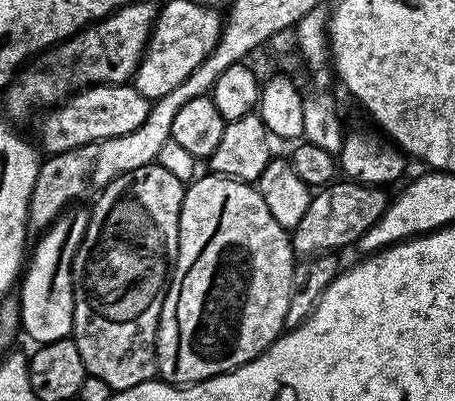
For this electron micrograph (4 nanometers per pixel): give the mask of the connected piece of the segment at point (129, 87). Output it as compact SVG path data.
M132 84L87 86L85 90L71 94L65 102L47 109L41 115L42 127L38 130L38 138L43 146L41 149L46 149L47 155L59 154L84 144L136 132L136 128L148 120L151 105L151 99L145 98Z

